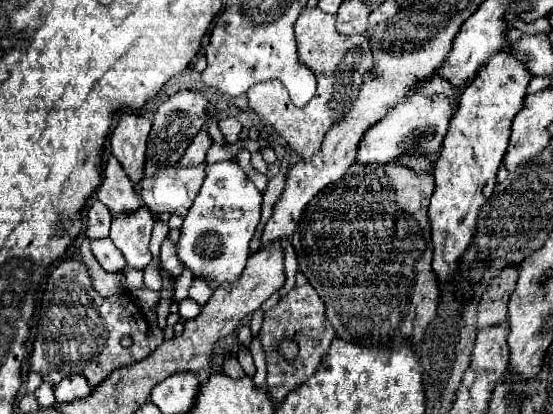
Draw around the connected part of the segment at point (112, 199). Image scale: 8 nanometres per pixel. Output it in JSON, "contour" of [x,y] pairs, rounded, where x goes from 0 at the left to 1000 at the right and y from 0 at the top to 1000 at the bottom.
{"contour":[[[197,377],[193,386],[190,425],[175,459],[175,483],[183,483],[204,522],[222,512],[226,517],[244,512],[255,498],[255,483],[241,454],[241,440],[230,430],[230,420],[222,420],[222,406],[204,377]]]}

